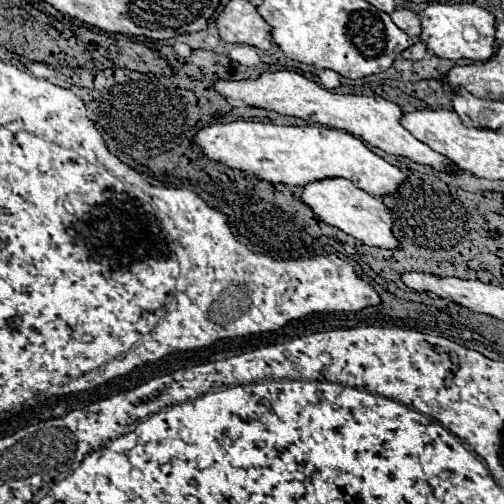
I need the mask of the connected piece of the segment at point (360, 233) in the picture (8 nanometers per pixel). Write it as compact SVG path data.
M328 178L328 180L314 180L302 188L302 202L312 208L312 212L330 226L340 228L348 236L378 248L398 248L398 240L392 236L392 216L388 214L386 206L378 196L372 196L360 188L356 188L350 180L344 178Z

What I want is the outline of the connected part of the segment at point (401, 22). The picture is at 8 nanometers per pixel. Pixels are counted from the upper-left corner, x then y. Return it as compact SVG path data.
M402 8L402 10L394 10L394 12L390 14L390 18L392 18L394 24L396 24L400 30L404 30L410 38L418 38L418 36L420 36L420 30L422 30L422 28L420 28L420 18L418 18L416 12Z

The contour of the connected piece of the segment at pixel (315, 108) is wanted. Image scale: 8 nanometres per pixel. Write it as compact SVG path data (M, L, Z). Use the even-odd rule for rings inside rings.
M292 70L264 72L256 80L216 80L212 88L228 100L240 100L248 106L276 112L282 116L294 116L294 118L302 118L302 120L312 122L312 124L322 124L328 128L346 130L348 134L362 138L370 146L376 146L376 148L380 148L388 154L394 154L394 156L406 156L414 162L432 166L436 170L454 168L454 164L450 164L448 158L430 150L426 144L416 140L400 124L400 118L402 118L400 106L396 106L380 96L336 94L336 92L330 92L330 90L318 86L314 80L310 80L298 72L292 72Z

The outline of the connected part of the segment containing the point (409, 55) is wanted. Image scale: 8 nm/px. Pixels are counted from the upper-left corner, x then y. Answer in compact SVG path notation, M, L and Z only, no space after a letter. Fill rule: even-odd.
M416 40L410 48L406 48L402 52L402 58L406 60L422 60L426 56L426 44L422 40Z

